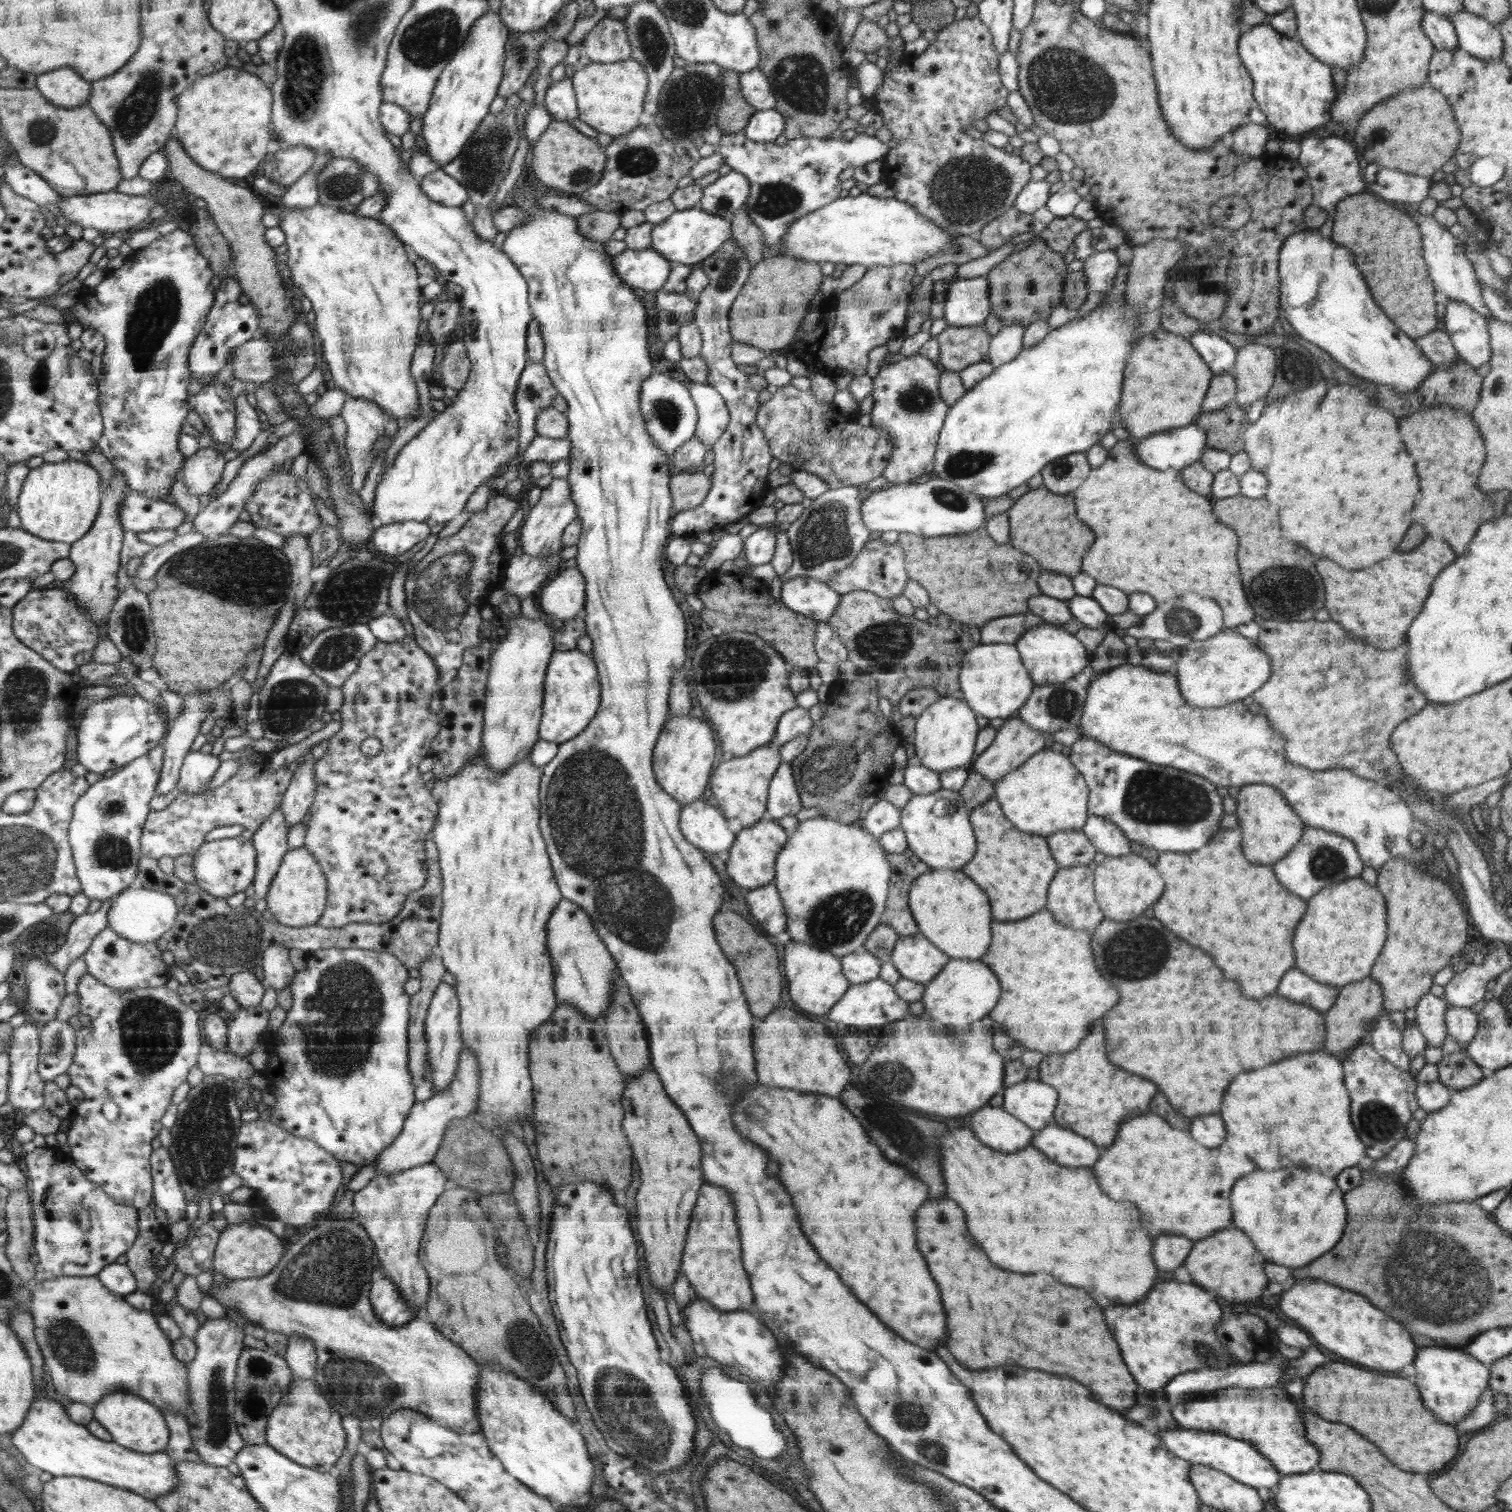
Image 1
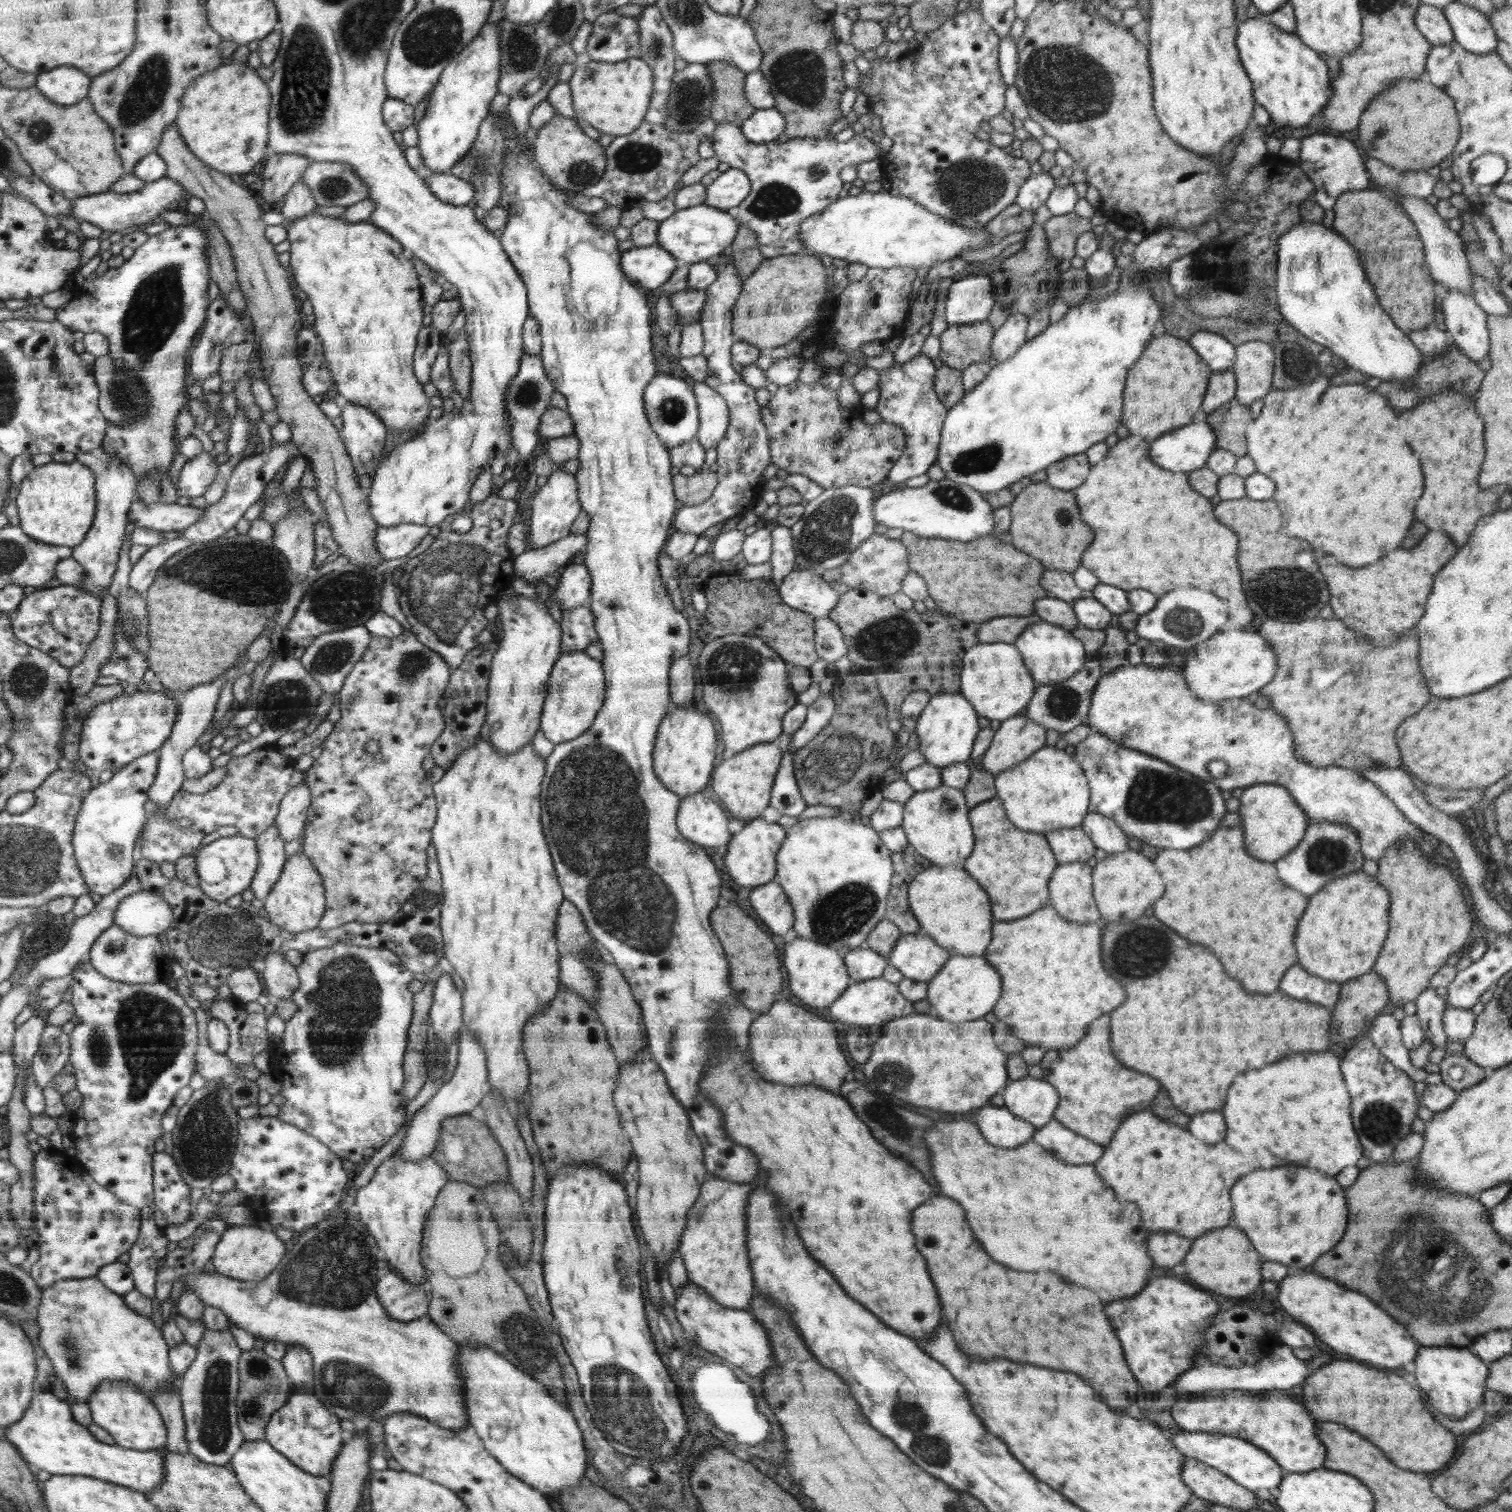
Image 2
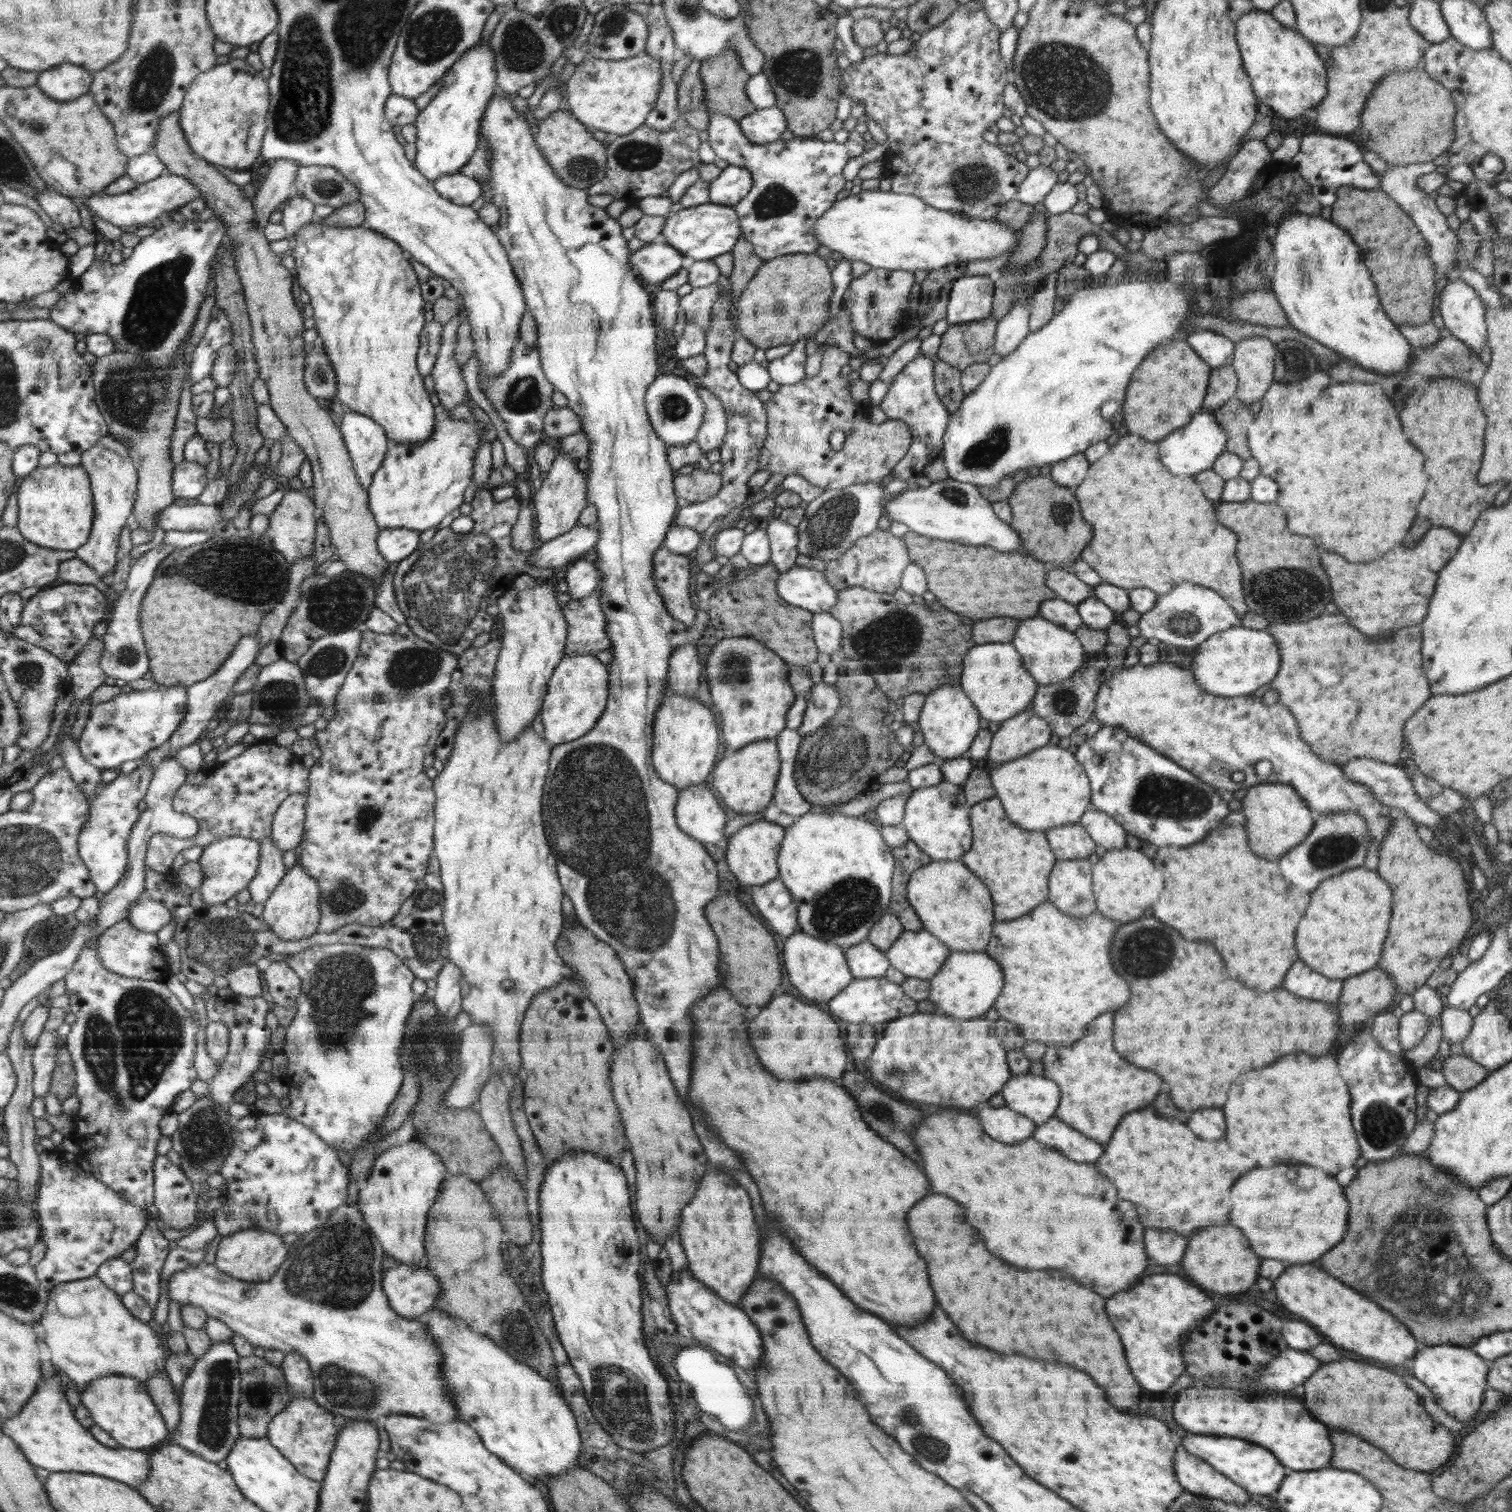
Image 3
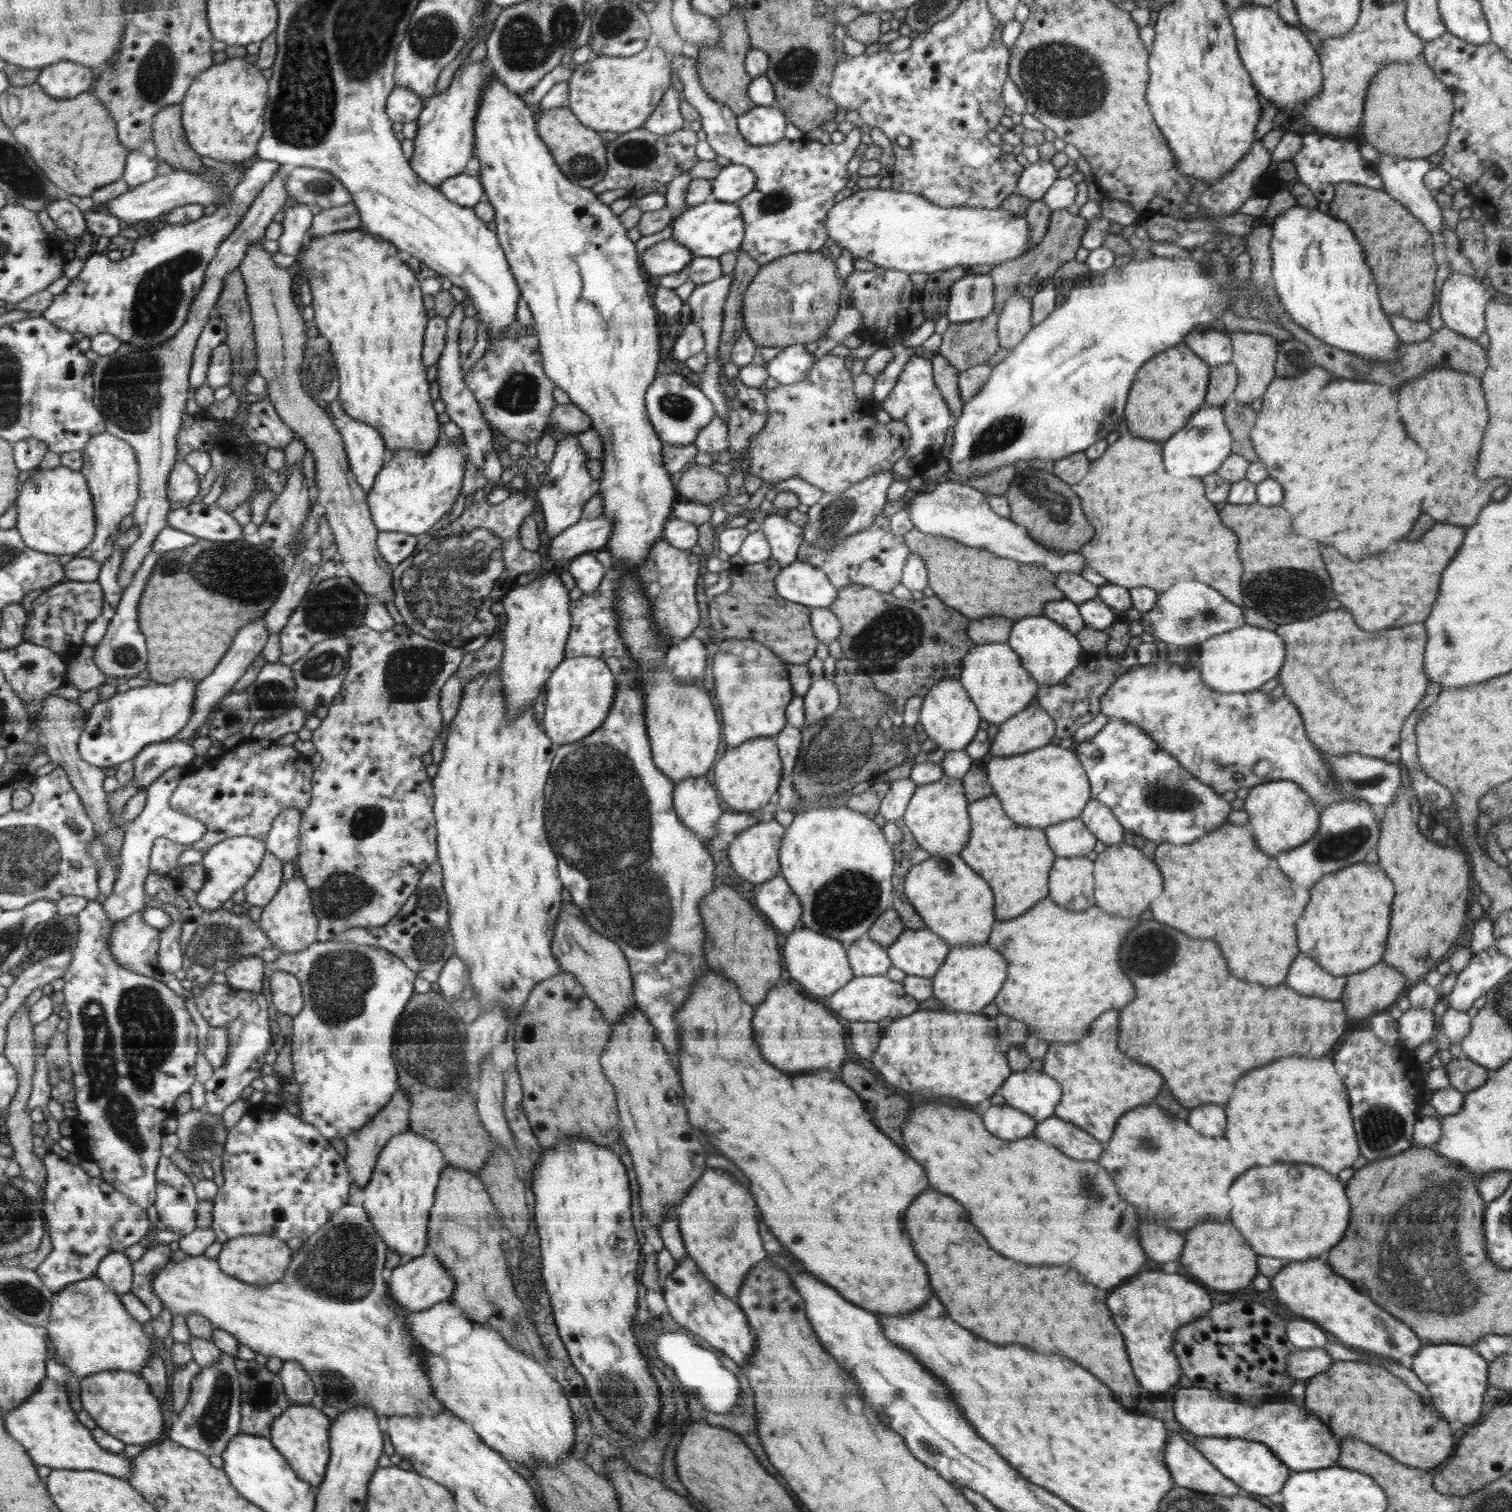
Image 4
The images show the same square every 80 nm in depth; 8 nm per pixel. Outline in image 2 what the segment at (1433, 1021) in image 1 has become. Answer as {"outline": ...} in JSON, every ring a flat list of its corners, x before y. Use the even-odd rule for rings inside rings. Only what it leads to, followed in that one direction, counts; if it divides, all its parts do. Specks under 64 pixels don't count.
{"outline":[[1429,986,1418,995,1414,1004,1425,1040,1431,1040,1433,1046,1445,1050,1448,1038,1444,1032,1443,1014,1448,1007,1447,1001,1436,993,1434,987]]}

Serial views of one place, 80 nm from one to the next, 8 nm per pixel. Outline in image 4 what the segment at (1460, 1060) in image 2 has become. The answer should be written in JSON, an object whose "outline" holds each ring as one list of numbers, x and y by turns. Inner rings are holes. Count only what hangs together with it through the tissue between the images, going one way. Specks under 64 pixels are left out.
{"outline":[[1463,1055,1453,1057,1452,1061,1445,1065,1445,1068,1452,1088,1464,1094,1482,1086,1490,1076,1486,1067,1471,1062]]}

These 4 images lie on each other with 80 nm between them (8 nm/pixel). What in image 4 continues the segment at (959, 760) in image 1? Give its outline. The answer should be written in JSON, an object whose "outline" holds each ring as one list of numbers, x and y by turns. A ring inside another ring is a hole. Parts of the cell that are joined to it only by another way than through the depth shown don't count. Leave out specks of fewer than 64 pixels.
{"outline":[[944,678,923,696,919,723,924,727,928,738,936,742,936,746,945,753,948,750,965,749,980,730,980,721,979,710,959,679]]}

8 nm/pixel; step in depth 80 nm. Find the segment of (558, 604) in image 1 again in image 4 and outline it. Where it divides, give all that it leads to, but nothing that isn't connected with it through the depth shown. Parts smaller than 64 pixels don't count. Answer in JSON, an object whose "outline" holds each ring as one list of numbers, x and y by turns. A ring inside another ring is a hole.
{"outline":[[590,551,571,559,565,564,565,569,576,581,576,588,582,595,593,595,606,574,604,566,596,559,595,552]]}

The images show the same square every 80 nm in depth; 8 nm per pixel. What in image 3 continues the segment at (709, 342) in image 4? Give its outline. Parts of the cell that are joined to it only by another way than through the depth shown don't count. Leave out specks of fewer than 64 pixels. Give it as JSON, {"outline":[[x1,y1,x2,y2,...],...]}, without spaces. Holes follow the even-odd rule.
{"outline":[[719,282,694,288,690,293,680,297,679,308,686,313,688,322,696,323,704,330,708,330,711,308,719,294]]}

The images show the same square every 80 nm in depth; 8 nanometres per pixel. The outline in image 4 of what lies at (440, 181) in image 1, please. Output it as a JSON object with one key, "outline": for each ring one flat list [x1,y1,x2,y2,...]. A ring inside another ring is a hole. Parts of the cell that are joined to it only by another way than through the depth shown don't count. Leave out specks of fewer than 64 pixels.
{"outline":[[475,172,460,174,445,181,438,189,452,202,462,206,475,206,480,202,484,190]]}

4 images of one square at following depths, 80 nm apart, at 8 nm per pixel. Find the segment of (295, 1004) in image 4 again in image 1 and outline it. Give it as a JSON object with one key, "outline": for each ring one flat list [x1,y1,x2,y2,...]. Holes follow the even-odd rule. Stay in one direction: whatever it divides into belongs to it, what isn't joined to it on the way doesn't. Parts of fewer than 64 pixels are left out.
{"outline":[[272,943,264,950,263,960,260,963,263,970,264,983,266,987,274,988,276,992,291,985,296,970,290,964,288,958,288,947]]}

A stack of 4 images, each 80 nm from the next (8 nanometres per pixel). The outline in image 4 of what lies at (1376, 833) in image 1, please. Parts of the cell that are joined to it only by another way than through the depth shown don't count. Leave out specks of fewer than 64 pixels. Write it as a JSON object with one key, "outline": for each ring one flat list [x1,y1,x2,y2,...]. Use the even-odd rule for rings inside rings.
{"outline":[[1156,661,1149,665,1136,665,1124,671,1100,699,1099,712,1108,717,1138,725,1158,746,1171,754,1190,774,1200,782,1213,787,1217,793,1237,791,1240,788,1255,787,1264,783,1281,780,1295,782,1309,798,1318,804,1332,805,1336,802,1355,802,1360,798,1343,795,1339,786,1331,779,1331,770,1325,763,1315,744,1312,744,1302,726,1300,712,1286,696,1270,699,1260,688,1250,692,1224,693,1206,686,1201,679,1200,667,1184,669,1174,663],[1260,760,1271,764,1271,772,1264,776,1256,775,1252,767],[1221,766,1221,768,1219,767],[1234,774,1242,774,1241,781,1233,780]]}

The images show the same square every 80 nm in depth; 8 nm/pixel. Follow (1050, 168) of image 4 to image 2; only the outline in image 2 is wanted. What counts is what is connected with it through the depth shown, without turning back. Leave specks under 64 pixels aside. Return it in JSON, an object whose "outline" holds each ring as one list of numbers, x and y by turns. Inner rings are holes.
{"outline":[[1043,171,1036,176,1030,176,1022,185,1015,203,1026,210,1035,211,1045,204,1049,194,1054,191,1055,180,1048,172]]}

